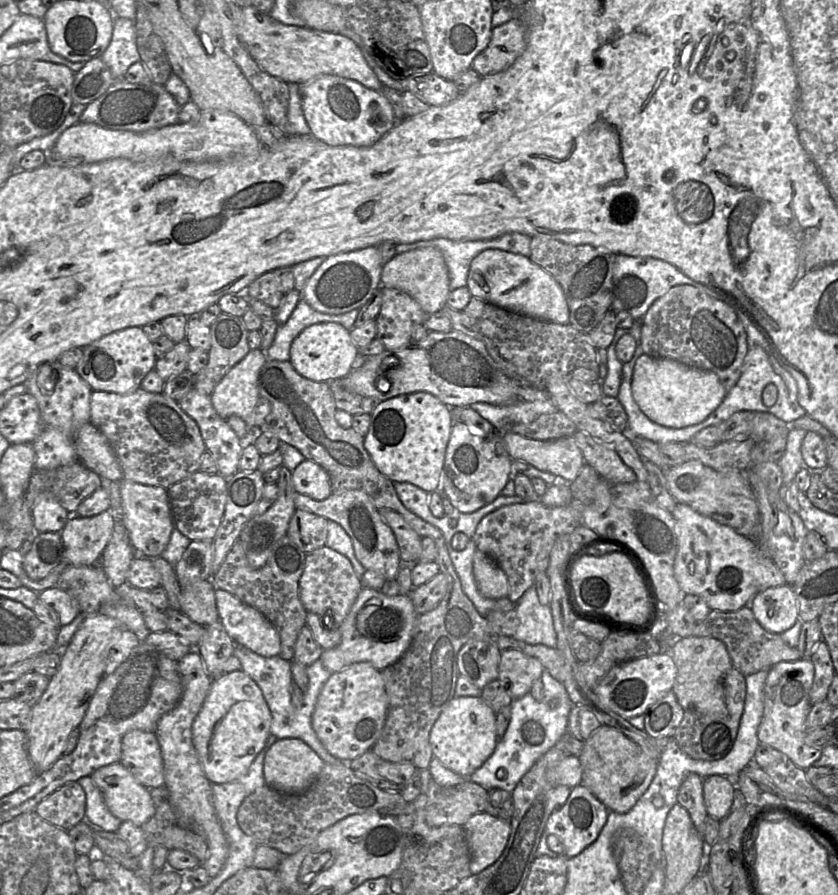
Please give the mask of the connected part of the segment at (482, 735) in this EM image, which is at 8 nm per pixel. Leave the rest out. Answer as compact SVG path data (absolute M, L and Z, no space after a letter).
M454 697L435 721L429 734L432 754L443 766L469 777L493 754L498 738L496 713L481 697Z

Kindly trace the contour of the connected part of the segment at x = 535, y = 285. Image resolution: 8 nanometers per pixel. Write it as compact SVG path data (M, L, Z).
M487 249L471 262L467 287L472 297L518 314L557 324L569 323L569 308L559 283L529 257Z

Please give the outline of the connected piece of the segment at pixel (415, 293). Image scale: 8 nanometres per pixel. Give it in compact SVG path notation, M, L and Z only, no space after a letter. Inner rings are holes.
M434 247L411 250L396 255L384 264L381 287L401 290L416 300L427 314L440 312L447 305L450 289L449 272L442 253Z

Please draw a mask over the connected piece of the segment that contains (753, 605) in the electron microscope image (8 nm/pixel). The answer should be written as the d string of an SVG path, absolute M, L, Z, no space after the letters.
M788 584L765 589L746 606L750 607L757 622L770 633L782 634L799 617L797 595Z

